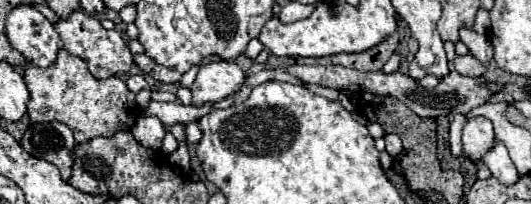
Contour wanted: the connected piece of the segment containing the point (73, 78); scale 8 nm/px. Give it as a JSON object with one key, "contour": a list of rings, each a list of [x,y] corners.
{"contour":[[[66,50],[58,52],[58,60],[54,64],[50,64],[50,68],[34,68],[34,64],[24,64],[22,68],[24,68],[24,82],[30,90],[30,100],[28,100],[30,120],[34,120],[34,122],[58,120],[74,132],[76,142],[88,142],[96,136],[112,136],[114,132],[130,130],[140,116],[140,110],[136,106],[136,94],[126,88],[126,82],[120,76],[110,76],[106,80],[98,80],[96,76],[90,74],[88,64],[82,58],[78,58]]]}

